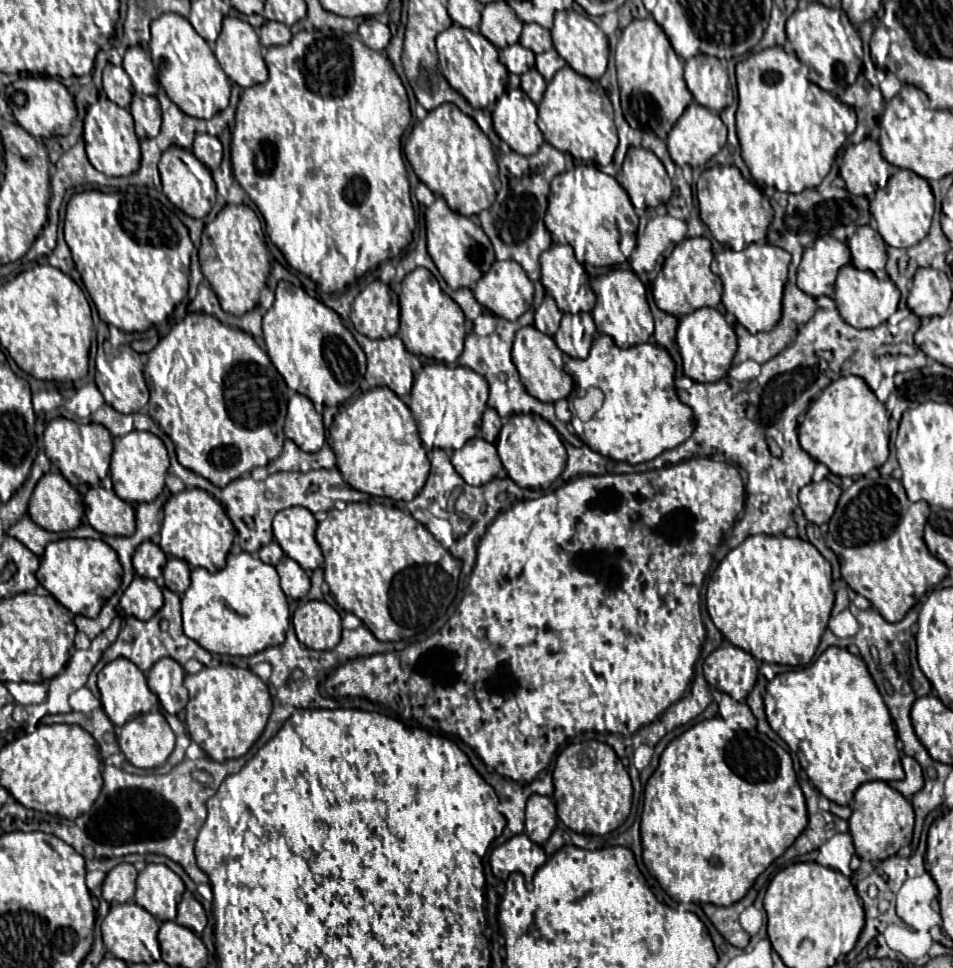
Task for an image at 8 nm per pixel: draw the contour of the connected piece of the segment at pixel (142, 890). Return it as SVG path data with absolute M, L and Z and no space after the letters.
M148 864L138 874L136 904L148 910L160 922L176 918L176 906L182 892L184 882L166 864Z

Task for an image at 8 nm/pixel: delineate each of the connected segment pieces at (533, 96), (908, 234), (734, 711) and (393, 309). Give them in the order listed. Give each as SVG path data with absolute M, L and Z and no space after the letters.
M530 68L528 72L522 74L522 90L530 96L530 100L534 100L534 104L542 100L544 90L546 90L546 80L540 76L536 68Z
M898 170L886 188L880 188L870 202L872 218L884 242L894 248L910 248L918 244L930 230L930 220L934 214L934 196L930 184L910 170Z
M722 694L722 702L718 706L720 706L720 716L730 728L734 730L756 728L756 718L746 702L736 702L728 694Z
M380 280L368 284L352 302L350 320L368 338L394 336L399 329L399 318L398 299L388 284Z

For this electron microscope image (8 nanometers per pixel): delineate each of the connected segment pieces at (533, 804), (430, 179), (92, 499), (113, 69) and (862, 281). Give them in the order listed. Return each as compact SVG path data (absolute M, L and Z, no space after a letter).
M532 794L526 804L526 836L536 844L544 844L556 826L556 804L550 796Z
M442 104L436 110L430 110L410 132L404 154L416 176L434 194L440 194L454 212L474 216L492 206L501 186L494 150L478 124L460 112L458 106Z
M92 488L84 496L86 518L94 530L106 536L132 536L136 530L134 508L112 490Z
M108 64L103 71L103 88L109 100L122 108L128 108L132 102L133 88L129 76L121 66Z
M850 264L838 272L834 302L840 316L854 328L876 328L886 322L896 312L900 296L898 288L889 278L879 280L872 272L862 272Z

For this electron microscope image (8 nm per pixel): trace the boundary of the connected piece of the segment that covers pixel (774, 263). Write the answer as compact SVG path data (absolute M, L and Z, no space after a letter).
M756 242L748 248L734 252L724 250L714 256L716 274L722 278L724 292L722 304L728 314L734 314L736 320L750 332L768 332L772 330L782 318L782 294L788 280L788 264L790 254L778 246Z

